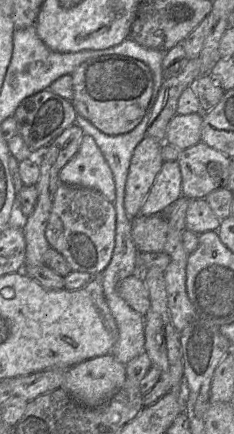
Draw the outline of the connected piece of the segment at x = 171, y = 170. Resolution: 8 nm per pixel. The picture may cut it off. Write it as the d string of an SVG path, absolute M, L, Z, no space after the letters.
M177 161L164 162L140 209L140 215L152 216L182 196L182 176Z

